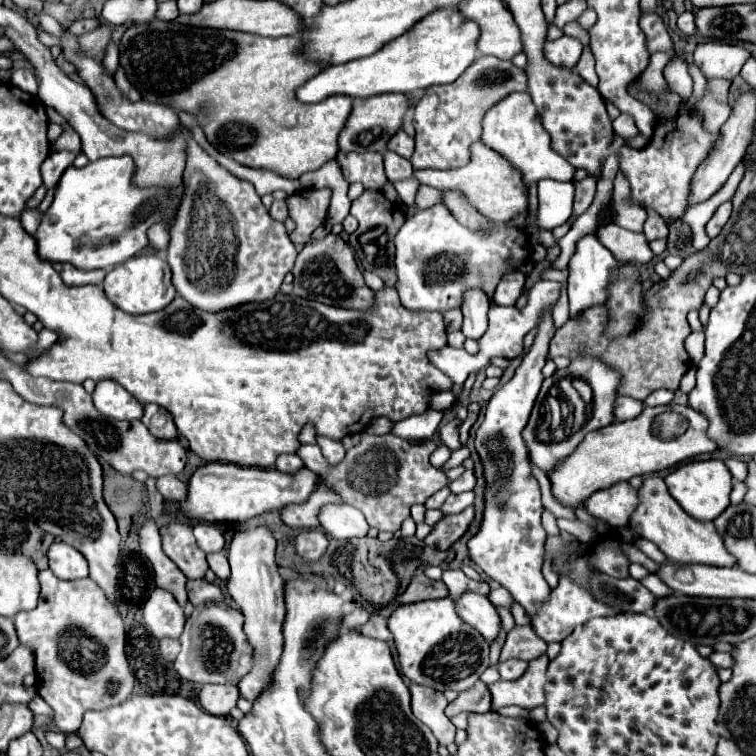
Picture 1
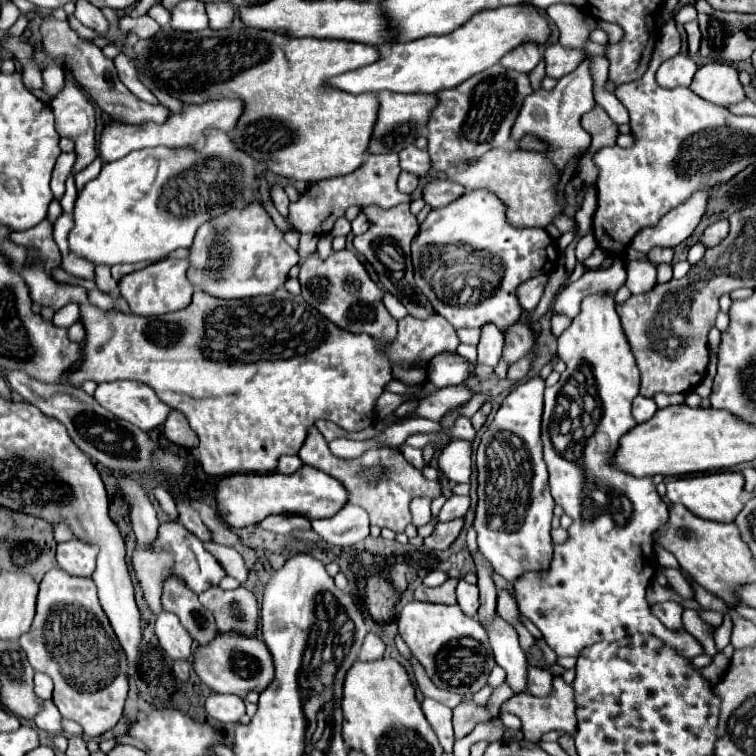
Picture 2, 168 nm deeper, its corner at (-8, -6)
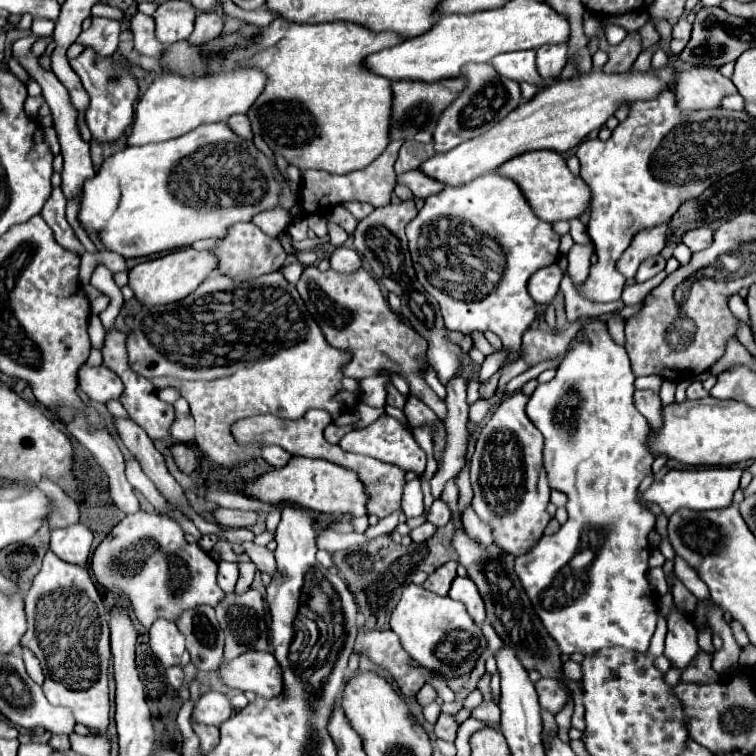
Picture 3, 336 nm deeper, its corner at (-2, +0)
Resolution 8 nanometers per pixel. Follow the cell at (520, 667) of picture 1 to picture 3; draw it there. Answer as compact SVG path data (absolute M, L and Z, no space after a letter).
M540 679L536 683L536 691L542 709L548 709L554 715L560 713L568 703L568 691L556 679Z

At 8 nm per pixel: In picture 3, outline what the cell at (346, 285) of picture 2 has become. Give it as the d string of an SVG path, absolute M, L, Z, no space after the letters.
M310 265L304 269L296 287L310 315L320 325L326 341L340 351L350 351L350 361L342 367L346 377L364 379L378 375L382 369L402 373L408 377L410 393L420 397L442 421L446 419L446 403L426 385L422 377L428 343L388 307L380 285L364 269L352 275L342 275L332 269L322 273L316 265Z

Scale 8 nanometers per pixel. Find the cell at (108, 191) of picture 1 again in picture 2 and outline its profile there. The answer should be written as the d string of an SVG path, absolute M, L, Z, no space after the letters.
M208 131L206 133L206 145L202 151L192 151L192 149L168 149L168 147L154 147L154 149L142 149L142 151L132 151L130 155L126 155L124 159L118 159L118 161L112 161L112 163L106 163L102 165L102 171L96 179L88 181L84 185L84 189L78 193L78 199L76 199L76 207L72 211L72 229L68 233L68 245L70 245L70 251L76 253L78 257L94 263L94 265L118 265L118 263L138 263L138 261L146 261L146 259L160 259L164 255L168 255L170 251L178 249L178 247L190 247L192 245L192 239L194 239L194 233L196 229L206 223L208 219L212 219L210 213L214 213L214 217L220 213L220 211L226 211L230 205L238 205L238 207L244 207L246 203L252 203L256 201L256 195L254 195L254 183L256 183L256 163L252 161L252 157L248 157L246 153L238 151L232 143L232 139L222 133L222 131Z

